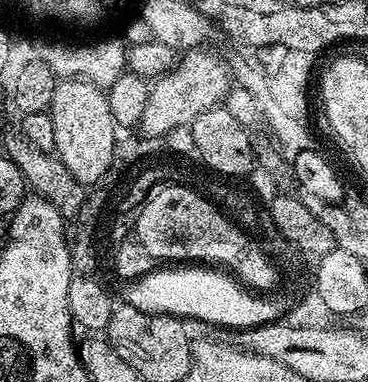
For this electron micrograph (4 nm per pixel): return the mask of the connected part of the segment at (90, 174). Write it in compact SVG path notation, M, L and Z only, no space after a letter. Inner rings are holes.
M81 79L60 81L49 111L55 127L55 154L84 186L97 183L109 170L115 154L118 127L111 115L108 95L93 82Z

